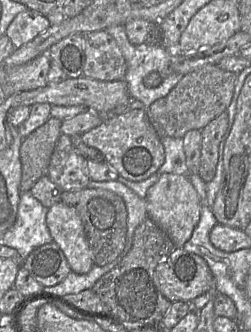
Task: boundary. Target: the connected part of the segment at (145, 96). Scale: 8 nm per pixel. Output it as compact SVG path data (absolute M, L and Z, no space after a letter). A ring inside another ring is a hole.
M122 25L110 26L105 31L115 39L125 59L126 73L123 80L127 84L131 99L140 101L145 108L148 108L157 99L166 96L184 76L171 71L171 60L176 50L168 50L160 43L132 44L127 38L125 27ZM152 72L158 73L162 81L158 86L150 88L145 86L144 78Z

